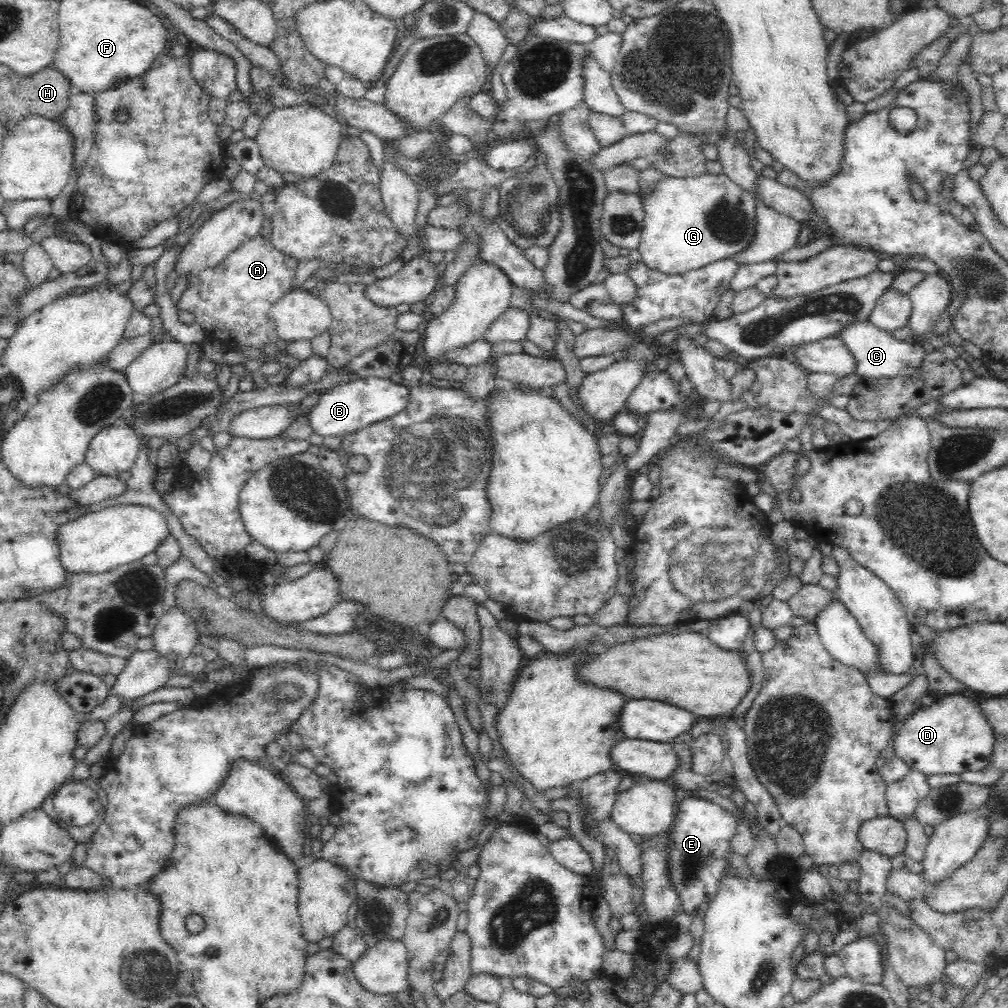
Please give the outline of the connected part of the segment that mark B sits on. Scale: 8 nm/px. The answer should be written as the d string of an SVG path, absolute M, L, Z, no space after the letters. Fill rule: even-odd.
M366 377L344 384L338 384L320 396L318 402L308 411L303 410L301 403L288 404L294 419L306 417L312 432L320 436L340 436L350 434L380 422L394 414L398 415L409 402L409 388L400 383L394 383L389 378Z

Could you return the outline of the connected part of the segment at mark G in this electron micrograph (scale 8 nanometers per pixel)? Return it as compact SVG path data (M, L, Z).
M720 174L662 178L637 192L644 210L638 252L648 268L684 274L744 250L756 234L754 195Z

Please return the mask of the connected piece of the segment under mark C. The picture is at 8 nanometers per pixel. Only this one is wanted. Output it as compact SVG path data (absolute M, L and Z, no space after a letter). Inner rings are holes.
M869 320L848 322L846 326L840 328L840 332L836 336L844 341L844 345L852 354L856 362L854 372L861 377L912 376L912 374L916 374L916 370L925 356L925 349L921 345L894 339L889 331L880 330Z

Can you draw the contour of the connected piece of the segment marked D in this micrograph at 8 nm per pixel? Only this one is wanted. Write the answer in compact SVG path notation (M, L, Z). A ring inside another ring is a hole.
M962 693L941 695L932 706L918 707L891 745L895 756L902 759L911 771L930 774L960 774L964 770L982 770L988 766L988 758L994 746L994 729L986 721L976 701Z

